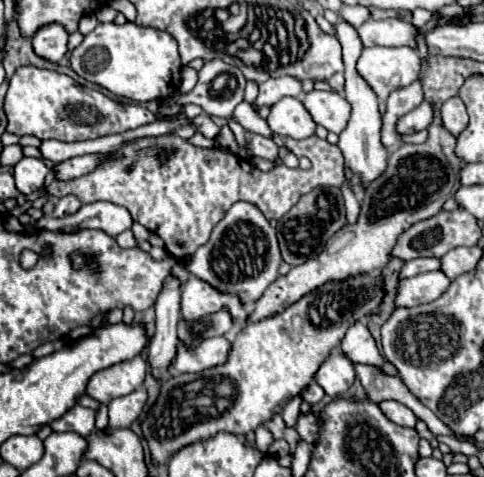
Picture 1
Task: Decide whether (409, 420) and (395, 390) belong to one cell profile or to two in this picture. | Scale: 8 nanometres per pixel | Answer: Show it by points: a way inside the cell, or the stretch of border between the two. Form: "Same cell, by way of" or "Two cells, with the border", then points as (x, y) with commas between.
Two cells, with the border (378, 404), (384, 400), (397, 400), (408, 406), (419, 419)

